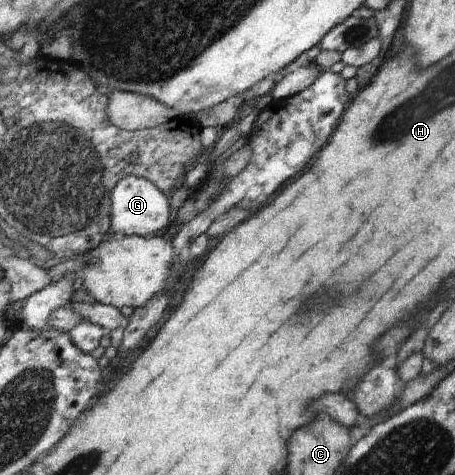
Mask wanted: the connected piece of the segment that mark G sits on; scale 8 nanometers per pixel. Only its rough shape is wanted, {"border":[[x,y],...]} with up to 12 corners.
{"border":[[148,178],[113,191],[112,231],[148,236],[172,218],[169,197]]}

